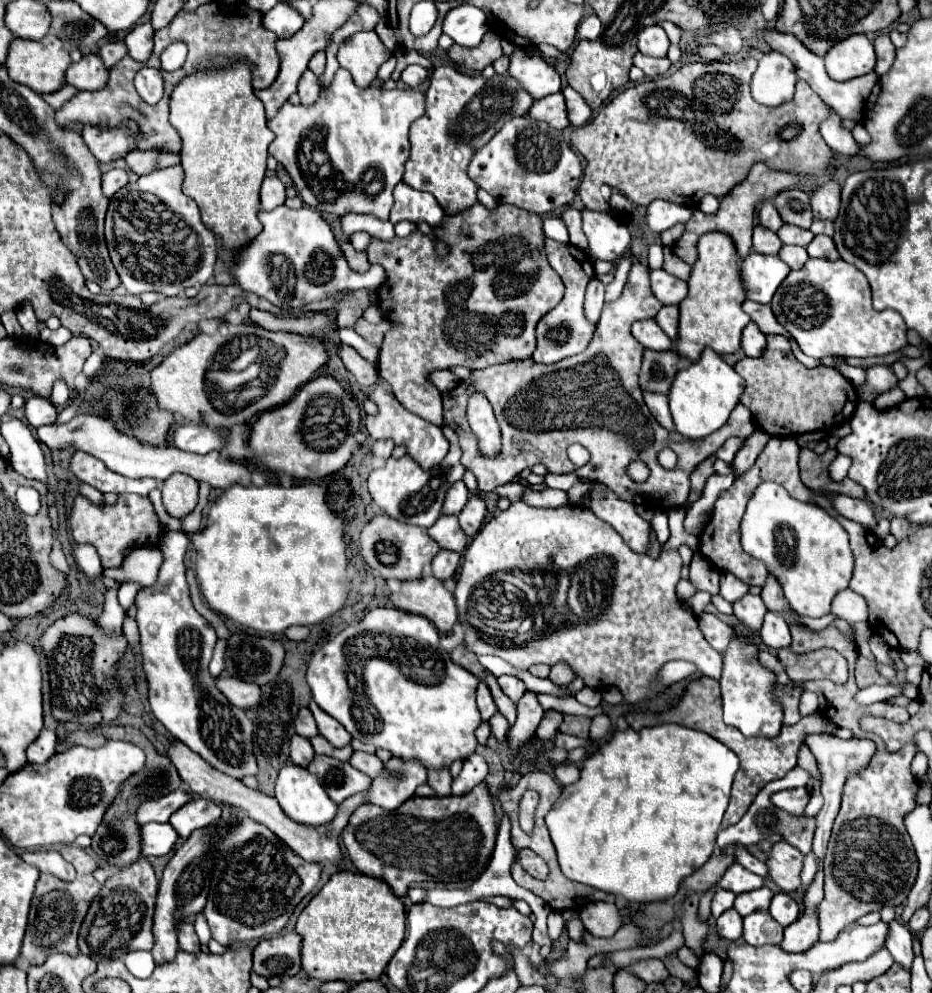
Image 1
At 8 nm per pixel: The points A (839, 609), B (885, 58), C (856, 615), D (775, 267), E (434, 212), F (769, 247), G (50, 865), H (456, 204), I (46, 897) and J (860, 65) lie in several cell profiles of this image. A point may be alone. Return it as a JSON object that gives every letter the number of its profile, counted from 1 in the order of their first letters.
{"A":1,"B":2,"C":1,"D":3,"E":4,"F":5,"G":6,"H":7,"I":8,"J":9}

